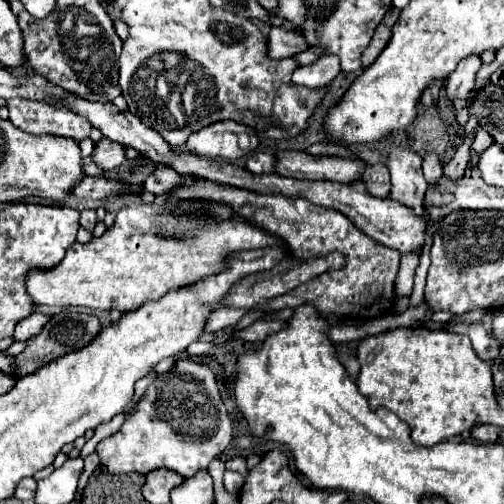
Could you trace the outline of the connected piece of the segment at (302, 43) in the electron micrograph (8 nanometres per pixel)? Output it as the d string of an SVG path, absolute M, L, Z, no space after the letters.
M272 28L268 36L268 56L272 58L292 58L298 52L304 52L308 48L306 40L292 32L282 28Z

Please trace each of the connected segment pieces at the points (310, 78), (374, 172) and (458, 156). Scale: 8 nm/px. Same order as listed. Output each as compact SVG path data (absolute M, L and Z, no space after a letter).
M324 56L310 66L296 68L292 74L292 84L306 88L320 88L330 84L338 72L340 72L340 60L336 56Z
M384 164L366 166L366 172L364 172L362 180L366 184L366 190L372 196L386 198L390 194L390 176L388 176L388 168Z
M474 136L465 139L464 143L458 148L458 152L454 154L454 158L444 166L444 176L448 176L448 178L462 178L464 176L464 170L468 168L470 146L473 140Z

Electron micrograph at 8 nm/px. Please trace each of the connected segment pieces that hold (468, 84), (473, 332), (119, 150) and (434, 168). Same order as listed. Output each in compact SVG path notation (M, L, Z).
M470 56L470 58L464 58L458 68L448 76L448 82L446 82L446 96L450 100L454 98L460 98L460 100L466 100L468 94L474 90L476 86L476 74L480 70L482 62L478 56Z
M490 312L486 314L486 318L482 322L476 322L476 324L458 322L458 324L450 324L448 330L456 332L456 334L466 334L472 340L472 346L482 360L496 358L500 344L492 338L492 314Z
M102 138L92 152L92 160L96 166L100 166L102 170L112 170L116 166L120 166L126 160L124 154L124 146L120 146L118 142L112 142L108 138Z
M428 154L422 162L422 170L424 170L424 178L430 184L438 184L438 180L442 178L442 162L436 154Z

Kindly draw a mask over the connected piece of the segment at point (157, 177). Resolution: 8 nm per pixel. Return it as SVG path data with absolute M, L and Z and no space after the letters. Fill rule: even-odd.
M162 168L162 170L154 170L143 187L146 192L152 192L152 194L164 194L164 192L170 192L172 188L180 186L182 184L182 176L178 172L174 172L172 168Z

